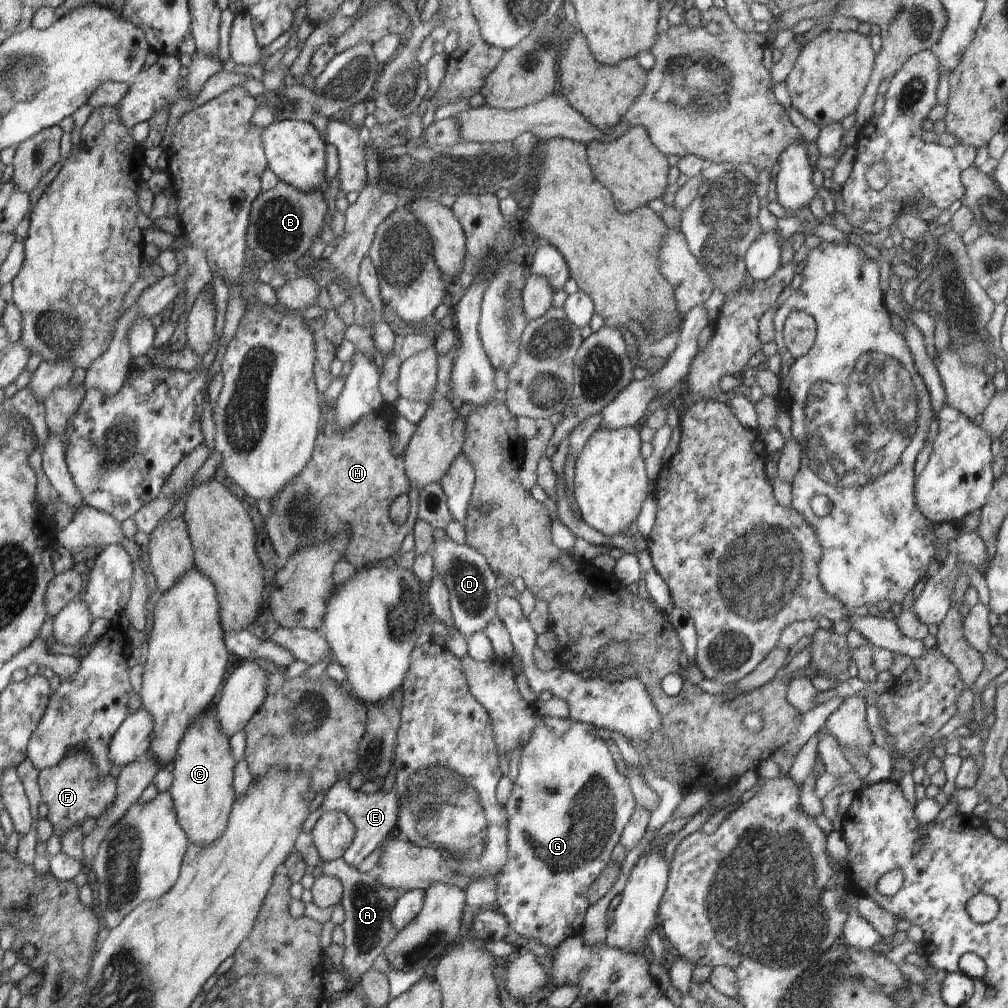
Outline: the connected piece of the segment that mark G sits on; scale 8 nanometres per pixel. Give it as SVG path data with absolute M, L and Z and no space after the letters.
M540 716L536 722L532 736L523 746L519 759L518 772L513 776L513 789L504 805L507 812L507 845L508 860L497 877L497 895L495 908L507 919L509 926L520 934L525 942L532 938L544 944L546 948L556 948L565 938L581 932L586 912L590 906L588 902L589 888L592 882L600 876L600 872L610 864L611 852L619 844L619 840L626 824L634 811L638 808L628 779L616 766L613 749L600 737L598 729L594 725L579 723L572 718L558 718L552 716Z

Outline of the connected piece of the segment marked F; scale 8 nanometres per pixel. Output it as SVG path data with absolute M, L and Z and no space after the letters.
M84 748L70 750L64 760L60 760L54 768L40 770L37 776L41 802L48 808L54 834L62 838L62 834L70 828L81 828L88 818L99 819L112 808L116 798L117 778L108 774L100 776L94 765L92 756Z

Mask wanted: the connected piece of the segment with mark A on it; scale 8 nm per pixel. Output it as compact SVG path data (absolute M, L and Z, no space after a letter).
M300 832L296 844L294 844L294 849L302 856L302 860L306 862L309 868L313 869L320 864L323 868L321 874L331 875L342 883L343 896L340 902L345 910L345 919L341 925L345 939L341 972L344 972L351 985L354 985L355 981L372 968L376 958L383 955L384 950L396 934L389 916L398 900L396 890L382 886L376 874L360 873L357 868L348 866L342 857L334 861L322 862L318 850L314 846L311 832Z

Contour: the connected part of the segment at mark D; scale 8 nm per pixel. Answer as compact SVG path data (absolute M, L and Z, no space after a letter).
M435 540L430 547L433 570L438 572L449 590L450 610L455 627L465 636L483 632L492 618L496 618L498 601L501 599L497 585L498 576L480 552L468 545L451 540Z

